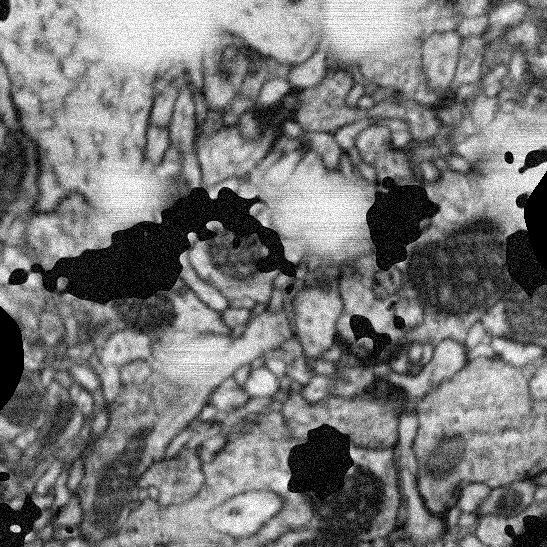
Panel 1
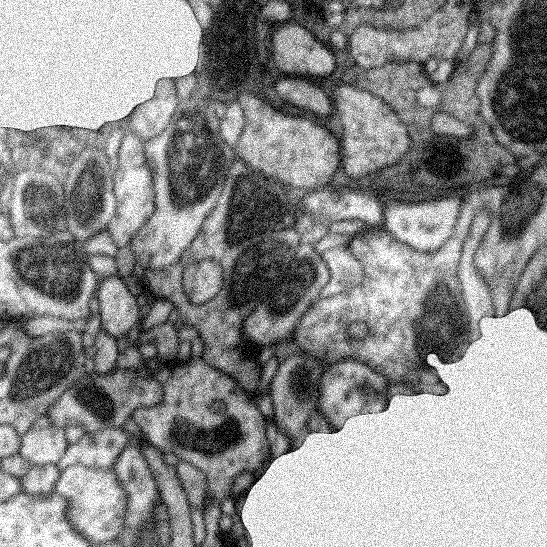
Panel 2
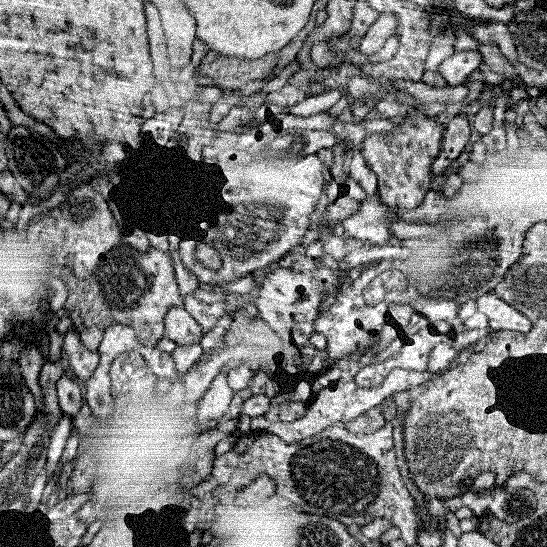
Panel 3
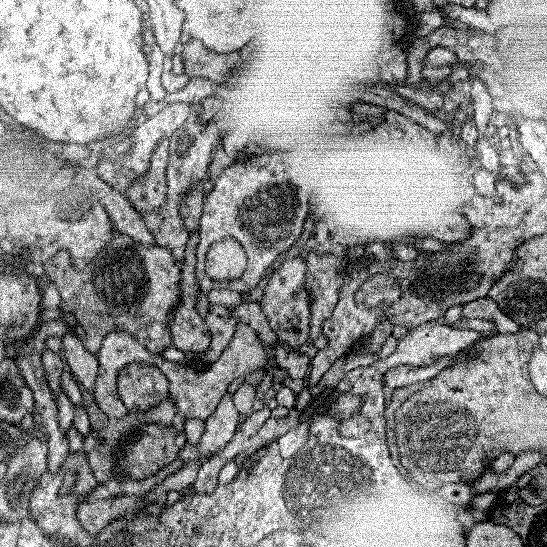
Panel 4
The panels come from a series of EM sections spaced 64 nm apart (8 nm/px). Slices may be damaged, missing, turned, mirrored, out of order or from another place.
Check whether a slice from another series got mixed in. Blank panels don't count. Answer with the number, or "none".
2

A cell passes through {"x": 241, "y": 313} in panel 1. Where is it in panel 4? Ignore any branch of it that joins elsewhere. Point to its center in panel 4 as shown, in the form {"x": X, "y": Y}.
{"x": 222, "y": 330}

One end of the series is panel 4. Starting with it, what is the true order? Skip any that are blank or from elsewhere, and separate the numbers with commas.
4, 3, 1

